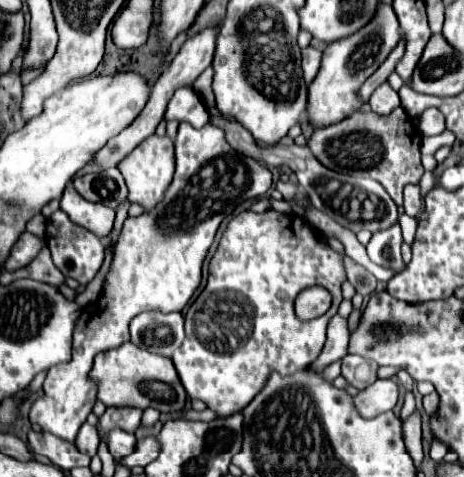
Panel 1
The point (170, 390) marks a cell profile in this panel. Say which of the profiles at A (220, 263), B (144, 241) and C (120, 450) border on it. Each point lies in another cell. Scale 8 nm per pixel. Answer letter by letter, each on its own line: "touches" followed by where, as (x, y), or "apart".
A: touches (179, 379)
B: touches (93, 364)
C: apart

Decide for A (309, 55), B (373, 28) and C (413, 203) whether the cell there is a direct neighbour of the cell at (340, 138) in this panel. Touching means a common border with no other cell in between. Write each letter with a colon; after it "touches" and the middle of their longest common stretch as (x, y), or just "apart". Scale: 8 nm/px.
A: apart
B: touches (336, 122)
C: touches (403, 191)

